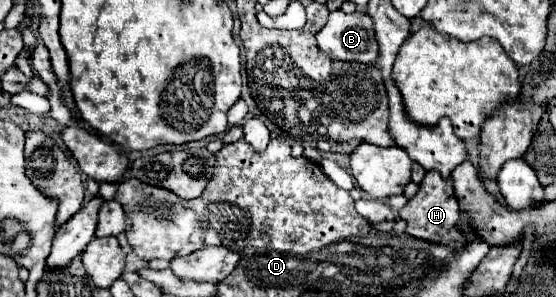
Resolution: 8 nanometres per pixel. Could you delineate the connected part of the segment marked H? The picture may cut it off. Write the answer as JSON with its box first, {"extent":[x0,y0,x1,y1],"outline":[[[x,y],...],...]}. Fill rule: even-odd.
{"extent":[399,170,465,248],"outline":[[[429,170],[419,184],[419,192],[399,210],[399,218],[407,220],[407,232],[415,238],[423,238],[429,242],[439,242],[439,244],[449,244],[455,248],[465,246],[465,238],[457,230],[459,222],[459,204],[453,192],[453,182],[451,178],[443,178],[439,172]]]}

